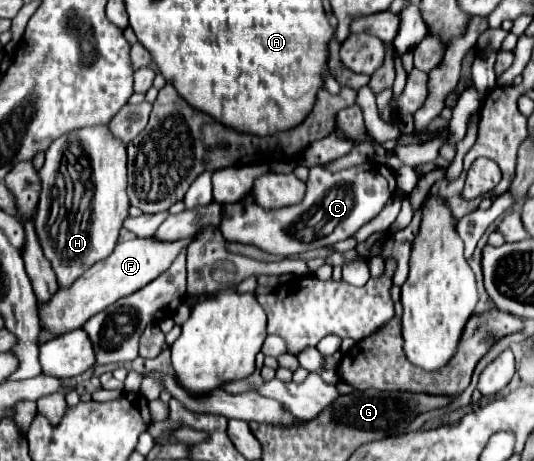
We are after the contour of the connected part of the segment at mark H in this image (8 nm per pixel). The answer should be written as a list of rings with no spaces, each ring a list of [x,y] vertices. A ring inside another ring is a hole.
[[[91,126],[71,132],[69,136],[63,136],[57,142],[53,142],[53,146],[47,150],[45,164],[39,170],[41,194],[33,224],[43,254],[55,270],[59,288],[69,288],[75,282],[75,278],[79,278],[95,262],[107,258],[115,248],[119,230],[123,228],[123,222],[129,216],[131,206],[127,196],[125,162],[125,146],[113,134],[109,134],[107,126]],[[73,140],[81,144],[83,156],[89,160],[89,176],[81,178],[81,182],[77,184],[69,184],[69,180],[59,180],[63,152]]]

